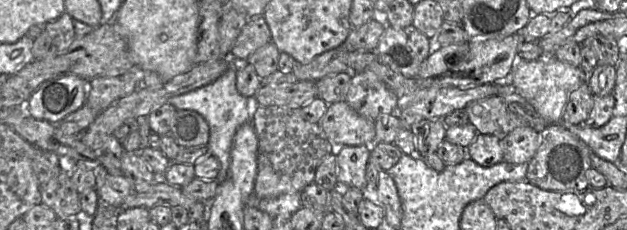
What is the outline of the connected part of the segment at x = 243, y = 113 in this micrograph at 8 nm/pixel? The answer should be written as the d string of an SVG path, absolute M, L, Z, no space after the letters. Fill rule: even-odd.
M231 61L224 74L214 82L168 100L177 110L196 111L207 121L210 128L210 138L207 148L209 153L215 156L221 165L221 169L216 178L217 184L222 183L227 177L232 143L237 129L241 125L251 121L250 109L254 109L257 106L257 100L255 98L246 98L237 90L237 68L238 62Z

